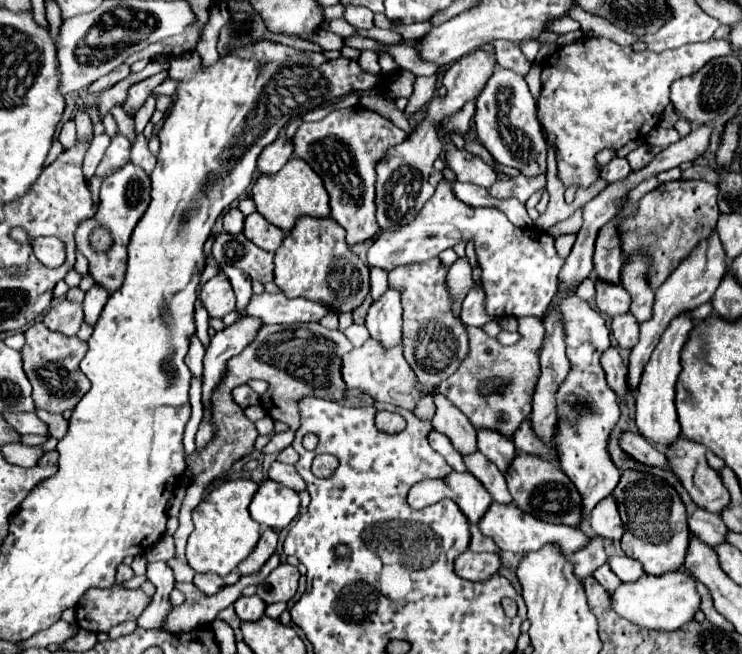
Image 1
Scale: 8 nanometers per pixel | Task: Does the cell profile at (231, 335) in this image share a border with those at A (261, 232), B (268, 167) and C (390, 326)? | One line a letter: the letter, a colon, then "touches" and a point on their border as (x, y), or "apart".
A: apart
B: apart
C: apart

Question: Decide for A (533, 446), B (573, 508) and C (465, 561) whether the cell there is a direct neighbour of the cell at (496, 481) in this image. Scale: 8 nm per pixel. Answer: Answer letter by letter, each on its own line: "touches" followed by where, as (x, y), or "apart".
A: apart
B: touches (508, 489)
C: apart

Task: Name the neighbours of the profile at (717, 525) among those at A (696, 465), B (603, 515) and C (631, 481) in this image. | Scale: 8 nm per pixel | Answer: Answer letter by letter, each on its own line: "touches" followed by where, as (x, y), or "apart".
A: touches (709, 511)
B: apart
C: touches (688, 525)

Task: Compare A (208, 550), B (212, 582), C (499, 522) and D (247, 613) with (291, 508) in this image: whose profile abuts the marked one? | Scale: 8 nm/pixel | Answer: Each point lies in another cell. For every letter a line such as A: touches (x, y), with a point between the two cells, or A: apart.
A: touches (249, 510)
B: apart
C: apart
D: apart

